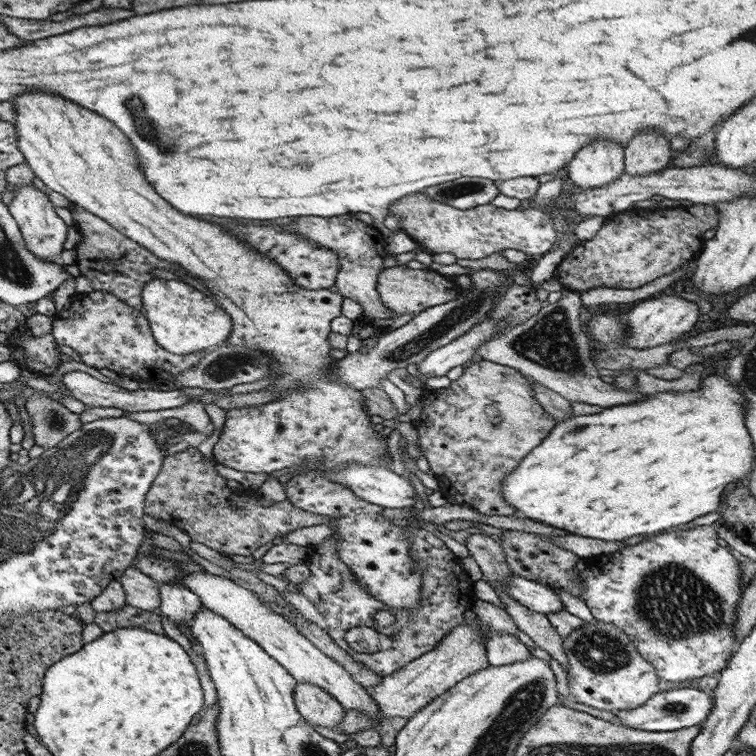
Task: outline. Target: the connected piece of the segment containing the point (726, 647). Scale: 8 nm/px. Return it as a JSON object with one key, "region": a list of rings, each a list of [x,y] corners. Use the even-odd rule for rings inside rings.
{"region":[[[713,524],[698,525],[692,528],[692,530],[686,530],[686,536],[684,536],[684,530],[656,533],[656,535],[651,535],[651,537],[648,537],[648,539],[636,545],[622,547],[622,549],[611,553],[589,557],[584,570],[580,571],[582,586],[584,586],[584,589],[582,589],[582,596],[584,596],[583,601],[591,610],[594,618],[612,623],[620,627],[620,629],[624,629],[628,637],[634,642],[634,645],[636,645],[638,653],[654,666],[658,677],[660,677],[662,681],[685,682],[694,678],[714,674],[718,671],[722,672],[721,670],[724,670],[726,665],[728,665],[728,661],[732,658],[733,652],[738,644],[736,634],[734,634],[734,621],[736,621],[736,607],[738,607],[738,601],[740,601],[740,596],[742,596],[742,564],[730,553],[728,547],[722,547],[716,542],[716,529],[717,525]]]}

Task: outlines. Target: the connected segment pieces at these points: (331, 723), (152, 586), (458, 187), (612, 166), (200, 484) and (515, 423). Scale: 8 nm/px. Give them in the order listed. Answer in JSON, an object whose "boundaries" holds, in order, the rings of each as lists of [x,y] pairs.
{"boundaries":[[[[297,682],[293,696],[298,713],[312,727],[318,725],[337,731],[338,724],[343,721],[345,709],[328,691],[312,683]]],[[[130,566],[118,580],[124,587],[128,605],[145,611],[158,611],[158,606],[160,606],[159,586],[148,574]]],[[[457,178],[421,190],[428,198],[458,210],[488,204],[500,193],[498,183],[486,178]]],[[[608,140],[586,144],[568,162],[568,176],[579,189],[608,185],[624,172],[624,146]]],[[[188,447],[168,455],[163,461],[144,501],[145,514],[180,528],[192,541],[218,552],[252,556],[260,546],[276,537],[284,537],[298,528],[328,522],[324,515],[304,511],[287,499],[272,506],[262,506],[259,498],[236,494],[226,485],[227,479],[216,471],[216,460],[204,458],[198,447]]],[[[483,359],[468,368],[463,368],[462,375],[452,381],[448,388],[435,390],[426,387],[422,391],[422,411],[415,425],[420,438],[419,446],[441,486],[441,492],[449,495],[456,490],[464,498],[463,504],[474,508],[480,514],[488,516],[515,514],[516,510],[502,497],[502,479],[516,469],[520,461],[546,438],[558,422],[536,400],[528,377],[511,366]]]]}

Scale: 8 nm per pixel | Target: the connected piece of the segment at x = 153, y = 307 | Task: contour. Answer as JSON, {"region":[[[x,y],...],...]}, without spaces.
{"region":[[[152,280],[143,289],[142,305],[153,337],[171,354],[186,355],[221,347],[232,332],[232,318],[216,304],[216,299],[205,296],[185,282]]]}

